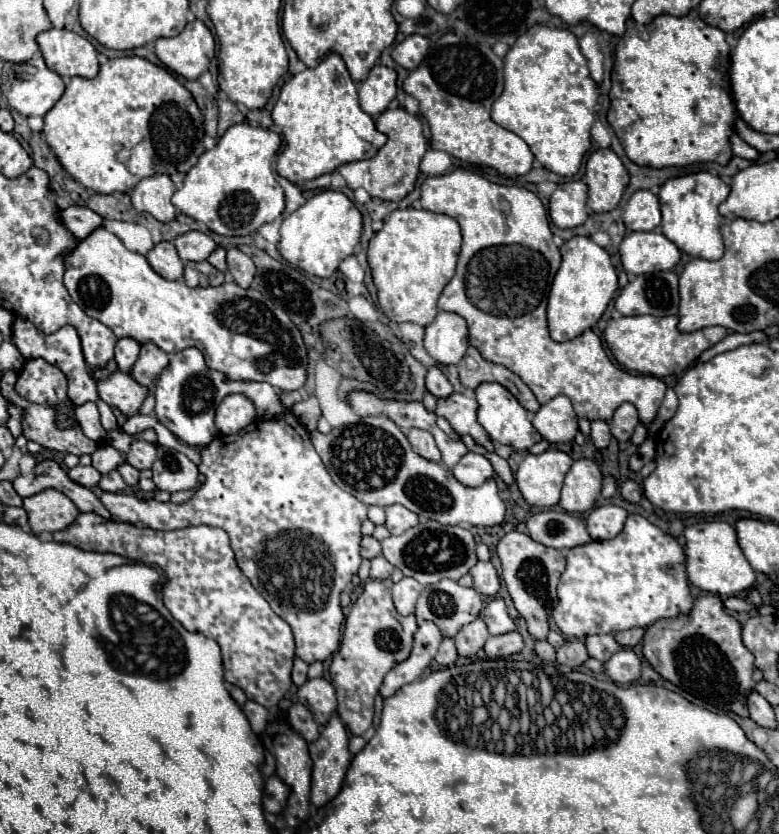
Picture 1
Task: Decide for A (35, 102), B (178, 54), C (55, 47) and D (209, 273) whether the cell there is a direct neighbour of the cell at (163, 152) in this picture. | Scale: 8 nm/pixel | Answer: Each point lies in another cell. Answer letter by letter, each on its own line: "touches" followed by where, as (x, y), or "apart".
A: touches (57, 100)
B: touches (172, 72)
C: touches (84, 77)
D: apart

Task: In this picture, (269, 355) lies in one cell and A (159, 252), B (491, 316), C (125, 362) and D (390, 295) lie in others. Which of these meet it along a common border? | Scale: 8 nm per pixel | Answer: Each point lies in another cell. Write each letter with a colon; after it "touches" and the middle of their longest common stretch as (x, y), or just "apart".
A: touches (158, 273)
B: apart
C: touches (131, 339)
D: apart

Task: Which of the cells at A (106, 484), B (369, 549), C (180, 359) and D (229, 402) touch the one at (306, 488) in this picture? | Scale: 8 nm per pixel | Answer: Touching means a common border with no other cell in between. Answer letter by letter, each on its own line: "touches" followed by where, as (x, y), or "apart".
A: touches (112, 492)
B: touches (360, 548)
C: touches (271, 419)
D: touches (244, 428)

